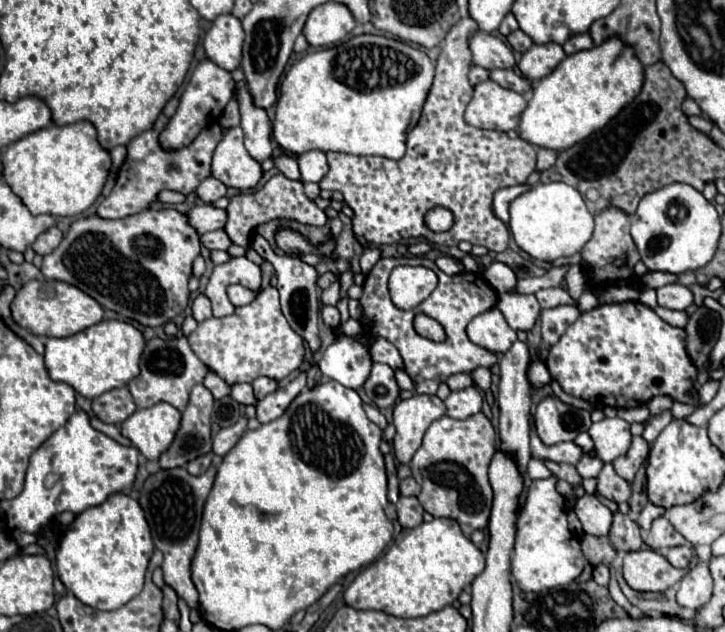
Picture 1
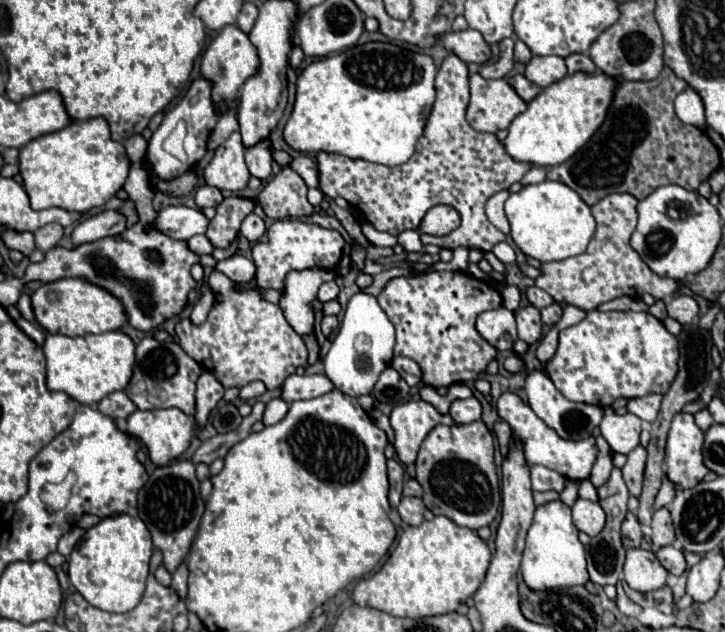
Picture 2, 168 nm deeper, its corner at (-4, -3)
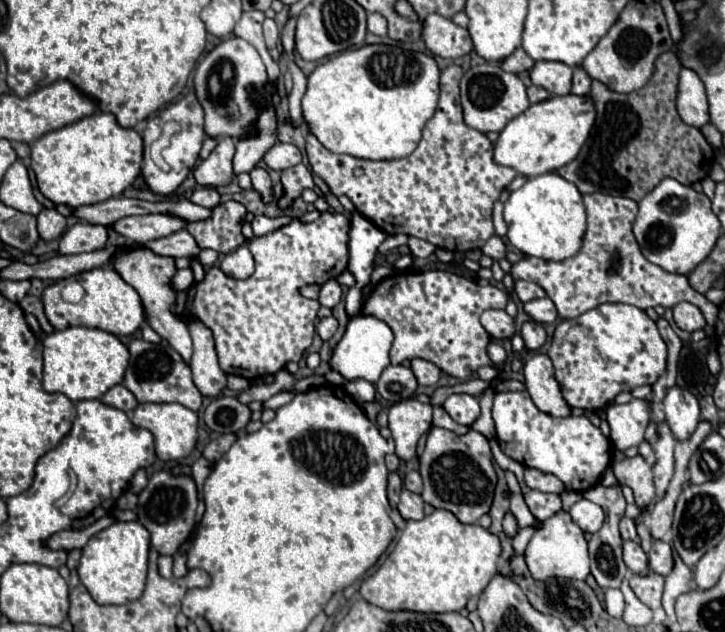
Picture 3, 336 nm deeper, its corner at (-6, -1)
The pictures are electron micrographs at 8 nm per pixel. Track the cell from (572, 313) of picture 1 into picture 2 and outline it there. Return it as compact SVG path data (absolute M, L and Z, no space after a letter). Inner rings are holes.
M551 304L551 306L541 308L541 318L543 318L543 324L547 324L547 326L555 326L561 320L561 314L563 314L563 310L559 304Z

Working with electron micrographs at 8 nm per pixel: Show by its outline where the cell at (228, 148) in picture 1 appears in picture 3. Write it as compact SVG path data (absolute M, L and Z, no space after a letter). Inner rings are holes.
M219 138L209 158L201 160L193 170L197 184L201 186L223 186L233 180L233 146L231 138Z

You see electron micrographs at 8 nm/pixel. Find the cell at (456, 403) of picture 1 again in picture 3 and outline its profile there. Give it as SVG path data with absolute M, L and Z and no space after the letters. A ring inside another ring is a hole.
M451 394L443 402L443 408L457 424L467 424L467 426L471 426L479 418L479 412L481 412L477 398L469 394Z

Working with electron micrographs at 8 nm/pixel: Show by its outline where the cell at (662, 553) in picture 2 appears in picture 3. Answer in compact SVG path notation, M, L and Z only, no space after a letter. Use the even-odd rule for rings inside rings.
M655 540L651 552L647 554L649 568L661 576L667 576L673 570L673 552L671 546L663 540Z

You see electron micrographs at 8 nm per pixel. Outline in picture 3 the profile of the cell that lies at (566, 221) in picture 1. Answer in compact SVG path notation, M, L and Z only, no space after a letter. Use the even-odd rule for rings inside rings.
M557 172L529 178L519 190L511 192L505 202L503 218L511 246L521 250L523 254L545 260L565 260L577 254L587 228L581 192L573 182L565 180Z

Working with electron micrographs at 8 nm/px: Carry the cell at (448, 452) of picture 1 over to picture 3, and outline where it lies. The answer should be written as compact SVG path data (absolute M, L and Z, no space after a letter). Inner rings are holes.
M433 428L427 436L419 464L425 484L421 498L427 504L453 512L463 524L475 524L483 514L489 512L497 474L493 470L489 442L483 434L469 430L465 436L457 436L445 428Z

